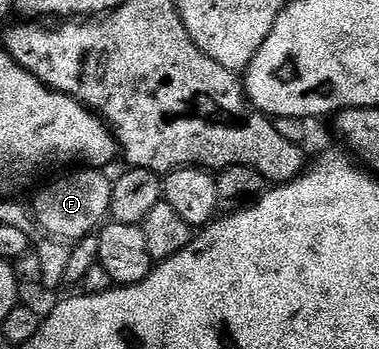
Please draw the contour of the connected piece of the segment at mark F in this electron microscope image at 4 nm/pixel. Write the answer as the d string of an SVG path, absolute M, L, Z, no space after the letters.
M72 170L67 173L72 173L72 175L67 175L64 179L59 179L56 183L41 188L35 195L34 222L36 224L40 223L47 230L44 232L48 236L60 241L84 239L87 235L98 232L111 210L112 180L110 178L106 179L102 170L82 170Z

